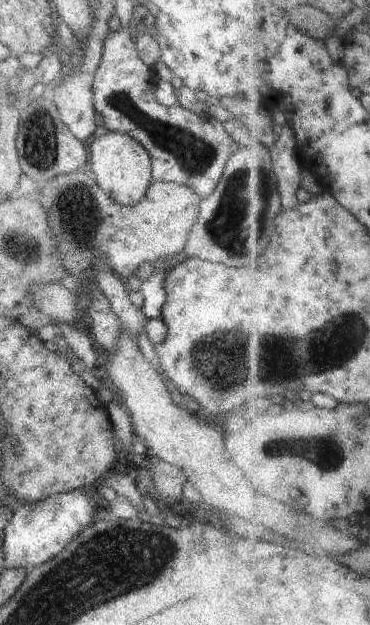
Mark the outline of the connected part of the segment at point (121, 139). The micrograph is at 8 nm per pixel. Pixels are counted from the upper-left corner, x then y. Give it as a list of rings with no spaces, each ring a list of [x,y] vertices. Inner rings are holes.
[[[110,132],[96,137],[87,143],[89,158],[87,168],[92,172],[98,186],[121,205],[136,204],[146,194],[149,184],[154,180],[151,173],[151,158],[147,150],[126,133]]]

